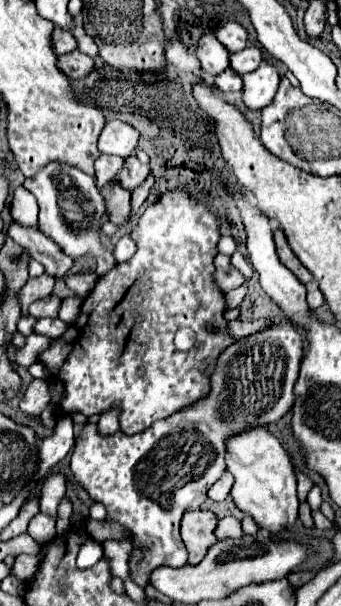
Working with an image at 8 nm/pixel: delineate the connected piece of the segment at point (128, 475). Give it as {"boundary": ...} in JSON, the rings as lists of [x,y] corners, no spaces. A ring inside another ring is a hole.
{"boundary":[[[288,318],[270,322],[270,326],[264,330],[248,338],[236,338],[236,342],[222,350],[210,376],[210,392],[192,406],[184,406],[170,418],[158,420],[148,430],[132,436],[124,434],[122,430],[112,436],[104,436],[98,432],[96,424],[84,424],[80,436],[76,438],[70,470],[88,496],[94,502],[104,504],[106,520],[118,522],[128,532],[132,542],[128,564],[134,584],[146,588],[148,576],[156,566],[184,566],[188,562],[188,552],[180,538],[180,522],[184,512],[198,510],[206,502],[212,484],[226,472],[226,442],[232,436],[248,432],[256,426],[276,424],[286,416],[292,406],[292,388],[300,370],[302,352],[302,338]]]}

